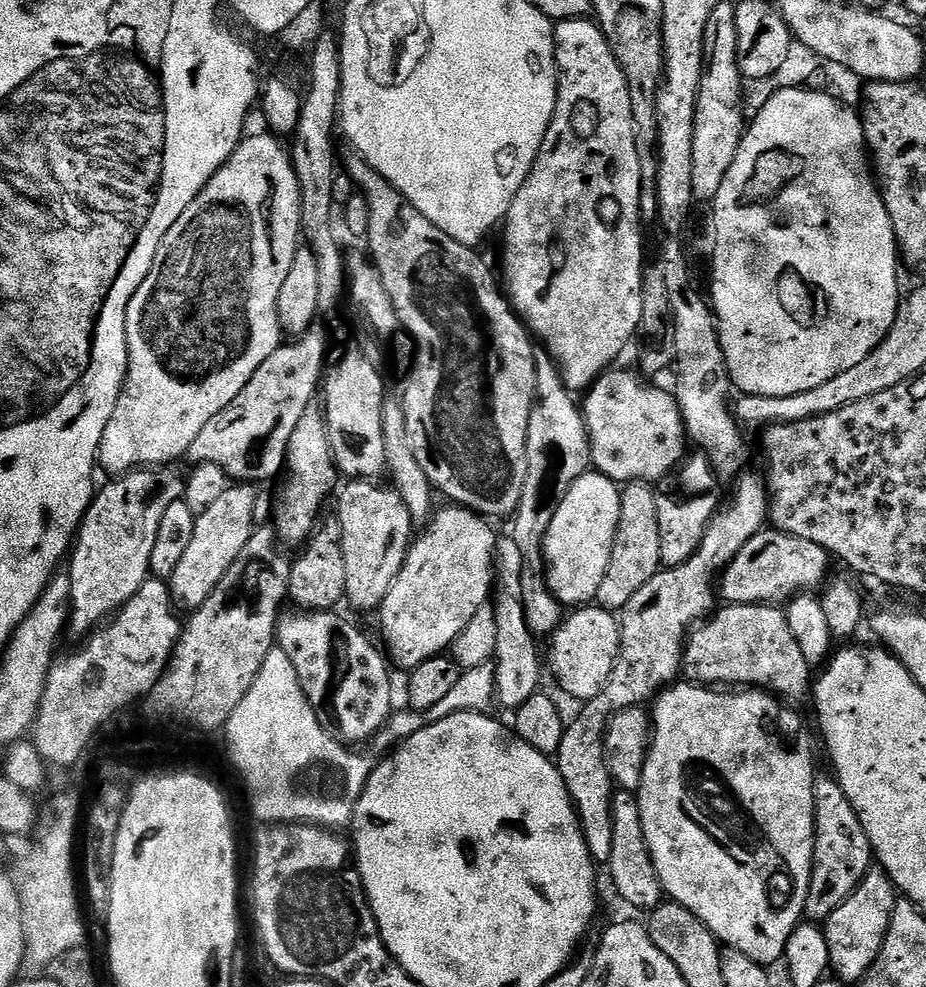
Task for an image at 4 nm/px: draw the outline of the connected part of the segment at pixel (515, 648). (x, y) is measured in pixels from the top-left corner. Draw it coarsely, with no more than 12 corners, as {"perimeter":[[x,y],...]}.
{"perimeter":[[519,599],[494,604],[496,704],[541,691],[542,648]]}

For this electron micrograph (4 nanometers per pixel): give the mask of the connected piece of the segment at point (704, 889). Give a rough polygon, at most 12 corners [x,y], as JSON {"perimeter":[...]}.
{"perimeter":[[665,688],[640,772],[665,897],[765,966],[802,923],[814,732]]}

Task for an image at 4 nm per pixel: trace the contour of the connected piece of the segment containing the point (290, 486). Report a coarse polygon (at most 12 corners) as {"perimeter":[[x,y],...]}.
{"perimeter":[[323,411],[290,434],[274,500],[281,545],[316,531],[338,481]]}

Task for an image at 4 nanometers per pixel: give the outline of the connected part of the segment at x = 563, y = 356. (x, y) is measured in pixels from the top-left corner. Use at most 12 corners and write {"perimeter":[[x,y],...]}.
{"perimeter":[[599,24],[510,206],[506,295],[564,387],[639,333],[640,156]]}

